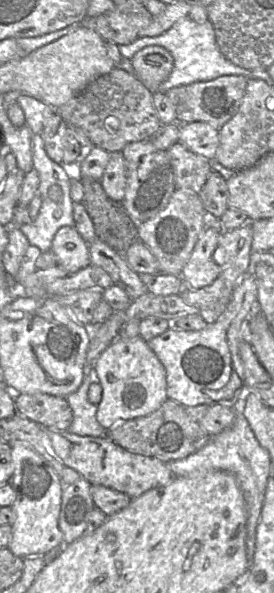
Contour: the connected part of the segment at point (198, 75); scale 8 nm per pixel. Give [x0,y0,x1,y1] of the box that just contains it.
[117,16,253,92]

